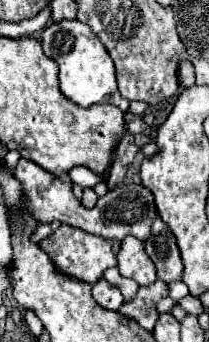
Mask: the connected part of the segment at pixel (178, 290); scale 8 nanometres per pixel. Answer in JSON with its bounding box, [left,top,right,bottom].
[168,281,190,301]

